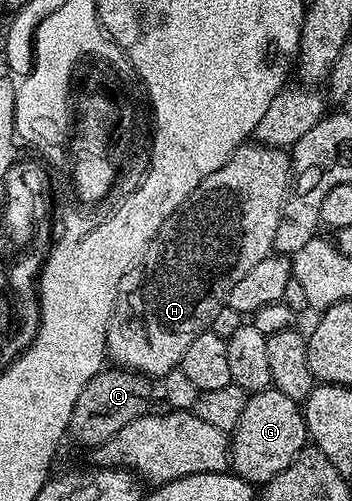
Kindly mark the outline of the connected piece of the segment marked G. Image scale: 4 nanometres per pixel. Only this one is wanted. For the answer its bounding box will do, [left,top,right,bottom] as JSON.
[231,385,308,485]

